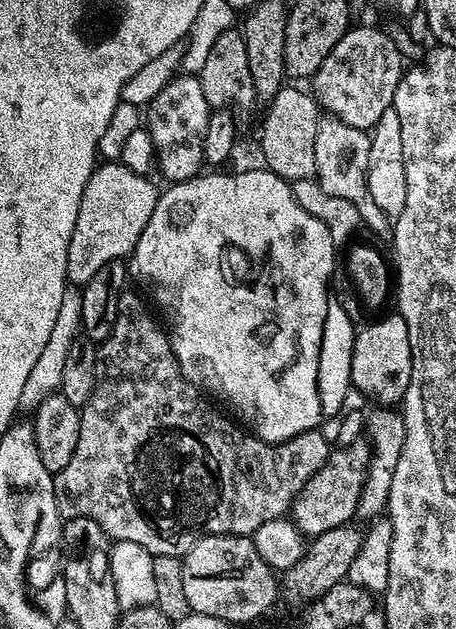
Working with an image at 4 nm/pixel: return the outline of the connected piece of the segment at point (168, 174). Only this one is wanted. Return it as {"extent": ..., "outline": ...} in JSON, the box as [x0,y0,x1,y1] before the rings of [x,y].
{"extent":[146,76,210,184],"outline":[[[176,76],[162,88],[162,92],[158,92],[158,96],[154,96],[154,100],[149,102],[146,107],[148,113],[148,123],[146,129],[150,140],[154,140],[154,152],[156,153],[155,169],[160,170],[160,174],[165,178],[165,183],[175,184],[177,182],[185,182],[191,178],[197,177],[201,173],[202,167],[205,165],[203,144],[206,140],[206,132],[208,119],[210,115],[210,107],[206,96],[202,92],[202,84],[199,77],[196,76]]]}

